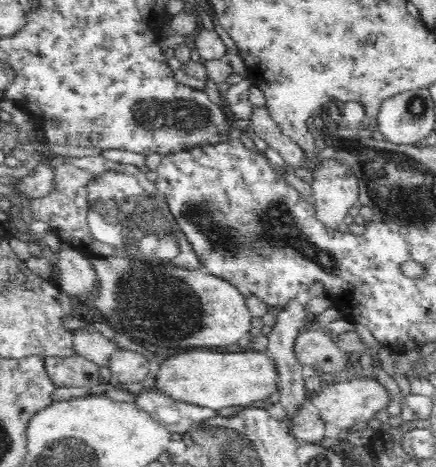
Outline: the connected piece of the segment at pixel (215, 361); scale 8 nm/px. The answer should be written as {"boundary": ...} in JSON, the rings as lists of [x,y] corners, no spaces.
{"boundary":[[[232,348],[228,352],[194,350],[172,356],[155,374],[155,386],[164,393],[196,406],[220,410],[228,406],[267,404],[270,394],[279,388],[276,359],[255,349]]]}

